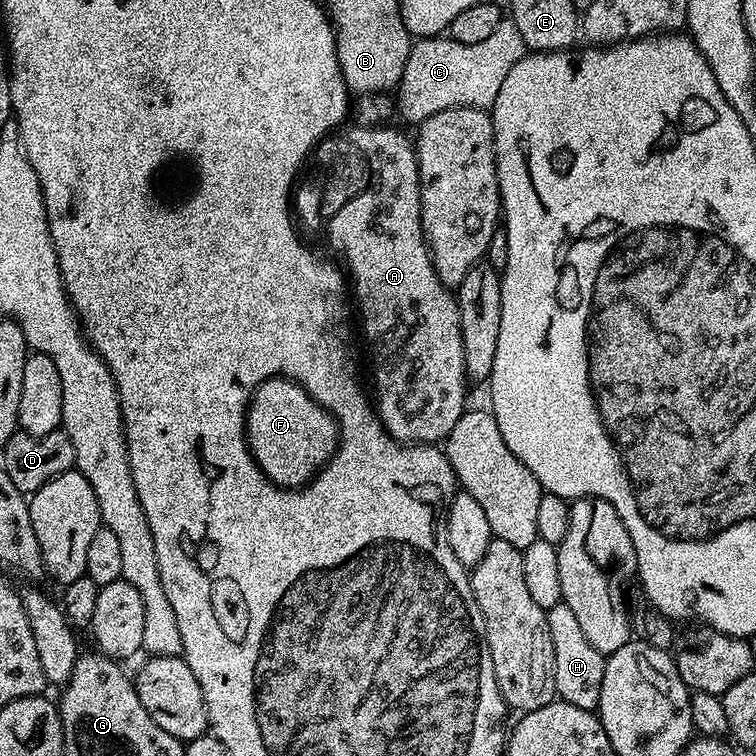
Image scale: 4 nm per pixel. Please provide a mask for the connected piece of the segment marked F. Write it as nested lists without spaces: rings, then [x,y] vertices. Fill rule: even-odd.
[[[284,377],[264,380],[256,388],[245,420],[248,446],[256,464],[282,488],[303,487],[336,452],[340,432],[336,420],[303,387]]]

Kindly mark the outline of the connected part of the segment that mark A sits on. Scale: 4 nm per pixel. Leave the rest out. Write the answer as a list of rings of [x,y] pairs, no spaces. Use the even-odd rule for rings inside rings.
[[[422,218],[416,220],[416,248],[344,248],[341,255],[346,265],[347,275],[354,285],[354,304],[360,307],[360,324],[364,327],[364,336],[369,340],[368,348],[372,351],[372,376],[376,379],[376,396],[374,392],[374,407],[380,415],[384,429],[400,441],[401,444],[435,444],[448,439],[450,430],[462,418],[466,410],[464,399],[468,396],[468,384],[470,377],[466,370],[466,358],[464,357],[464,346],[462,342],[462,326],[460,325],[460,307],[456,304],[453,289],[444,287],[442,281],[432,265],[432,256],[428,252],[428,243],[424,240],[422,230]]]

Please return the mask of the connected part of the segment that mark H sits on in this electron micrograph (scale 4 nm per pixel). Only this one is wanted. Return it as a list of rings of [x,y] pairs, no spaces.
[[[563,602],[547,609],[550,626],[550,642],[554,642],[554,682],[559,699],[570,702],[570,706],[582,706],[582,710],[596,710],[600,707],[602,674],[605,656],[586,639],[576,615]]]

